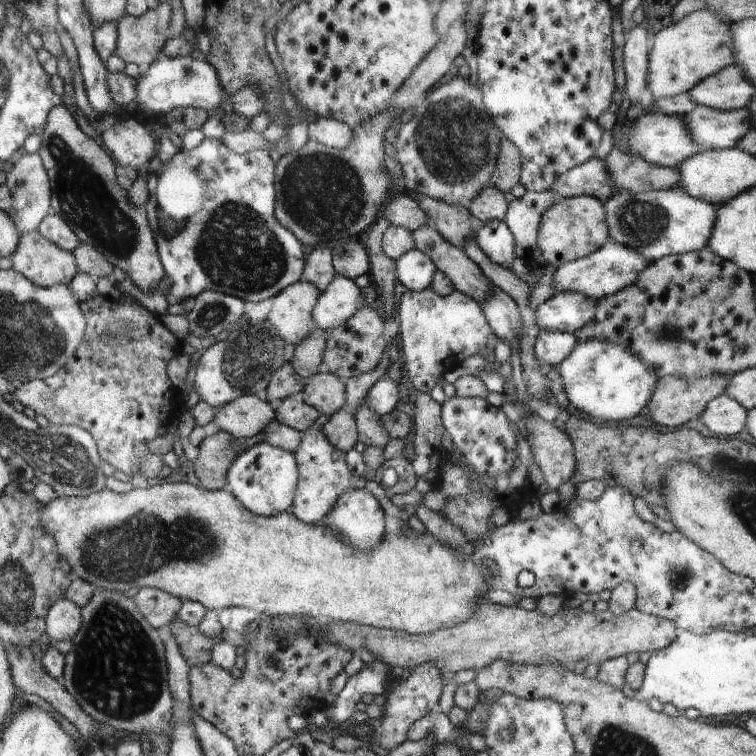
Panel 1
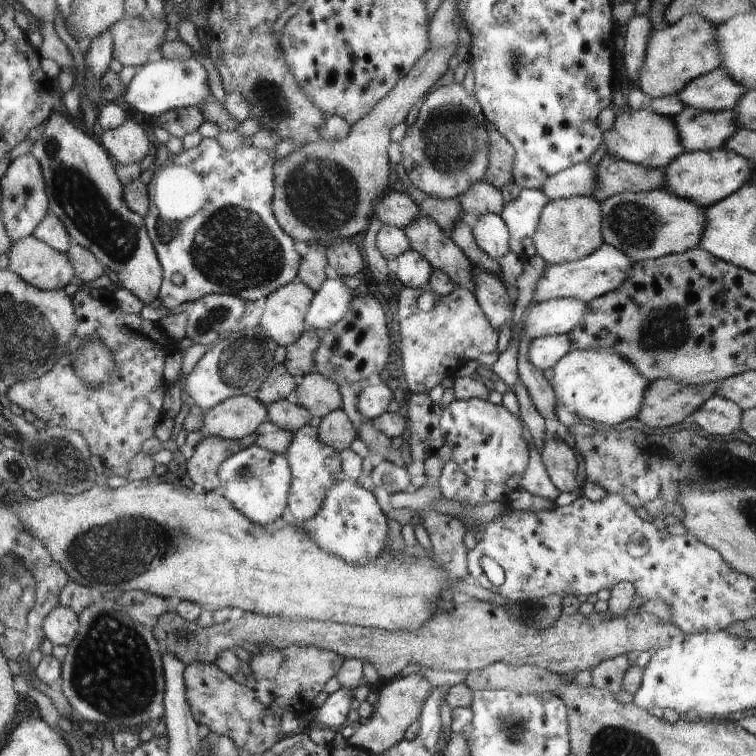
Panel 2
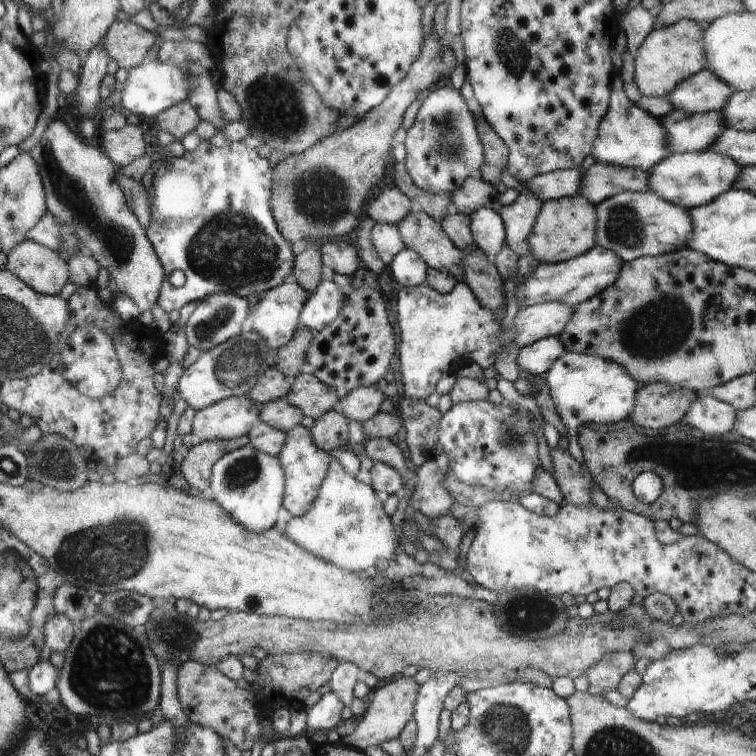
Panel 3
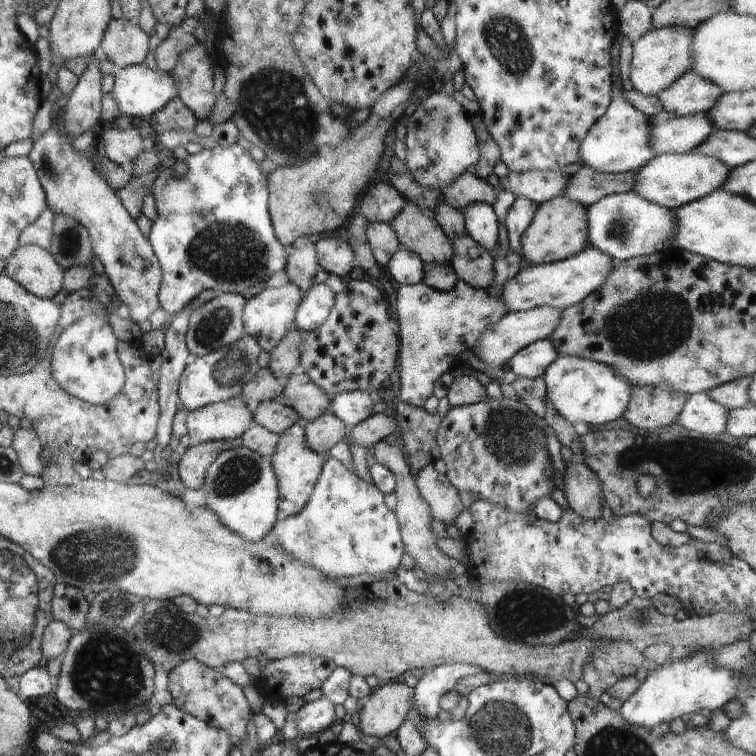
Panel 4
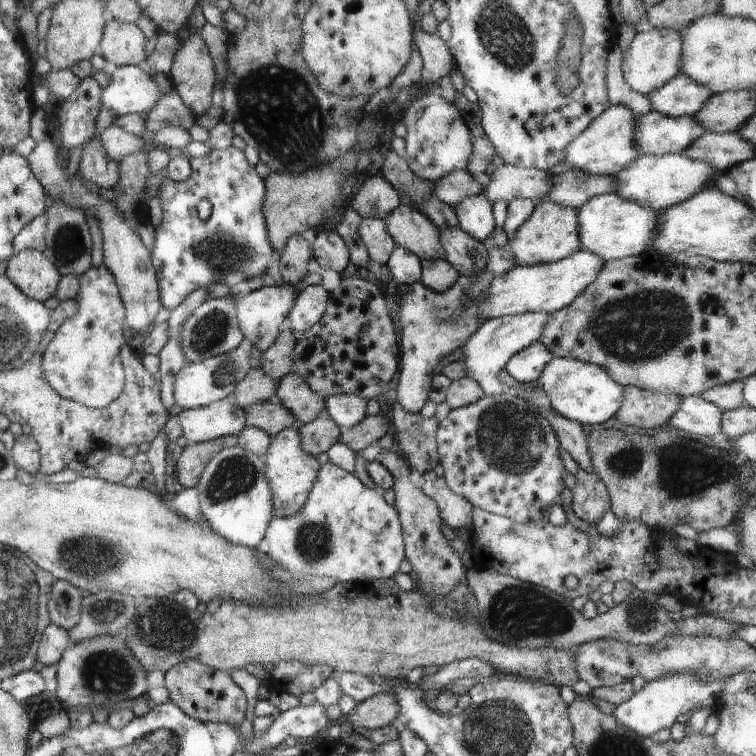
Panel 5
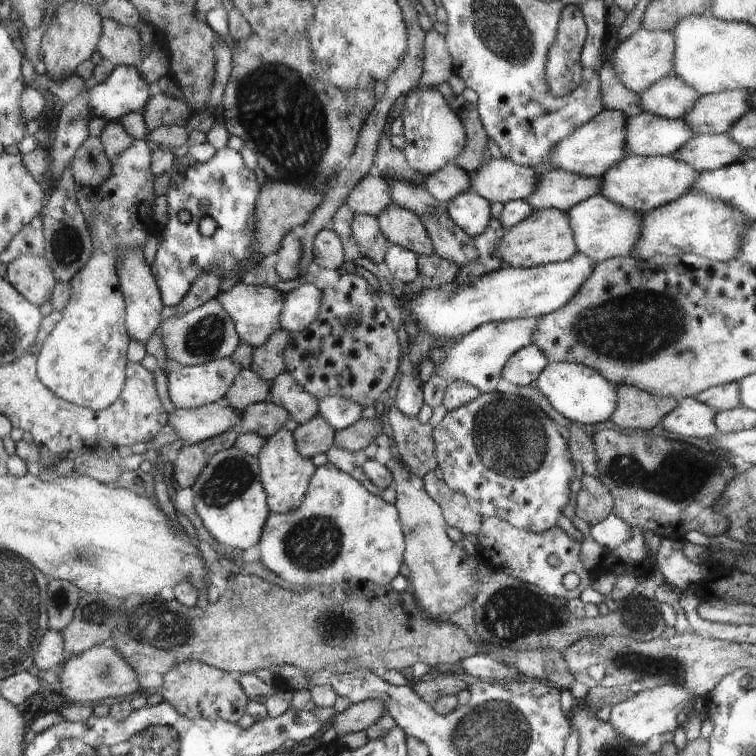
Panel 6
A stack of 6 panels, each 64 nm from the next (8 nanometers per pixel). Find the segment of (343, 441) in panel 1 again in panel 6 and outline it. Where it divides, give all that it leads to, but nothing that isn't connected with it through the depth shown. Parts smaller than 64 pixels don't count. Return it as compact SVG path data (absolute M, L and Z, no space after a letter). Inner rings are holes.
M317 415L308 422L299 425L292 434L296 440L298 452L302 456L312 459L331 449L335 431Z

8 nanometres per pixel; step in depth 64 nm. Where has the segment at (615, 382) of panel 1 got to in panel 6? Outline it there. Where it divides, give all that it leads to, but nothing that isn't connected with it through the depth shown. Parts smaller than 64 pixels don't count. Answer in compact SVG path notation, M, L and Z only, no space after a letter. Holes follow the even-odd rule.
M548 362L547 368L544 368L543 373L536 380L536 386L554 410L568 420L582 425L594 426L608 421L618 404L617 386L595 369L587 368L582 364Z

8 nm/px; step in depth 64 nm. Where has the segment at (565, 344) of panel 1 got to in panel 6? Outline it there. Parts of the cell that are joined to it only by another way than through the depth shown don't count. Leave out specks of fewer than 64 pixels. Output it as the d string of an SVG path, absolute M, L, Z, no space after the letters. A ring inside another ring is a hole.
M532 344L516 352L507 361L502 378L514 386L528 386L539 379L547 364L548 360L544 352Z

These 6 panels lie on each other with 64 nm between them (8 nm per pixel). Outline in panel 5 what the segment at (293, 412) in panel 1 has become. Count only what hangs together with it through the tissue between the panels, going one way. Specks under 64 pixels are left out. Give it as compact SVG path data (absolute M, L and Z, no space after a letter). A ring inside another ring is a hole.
M277 401L259 402L245 411L246 426L262 428L272 437L295 421L294 414Z

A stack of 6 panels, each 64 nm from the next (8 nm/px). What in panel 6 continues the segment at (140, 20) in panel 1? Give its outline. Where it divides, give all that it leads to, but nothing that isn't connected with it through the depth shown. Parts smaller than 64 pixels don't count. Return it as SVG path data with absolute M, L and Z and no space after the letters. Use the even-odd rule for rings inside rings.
M105 18L99 52L102 59L109 60L114 67L123 65L138 68L142 60L140 34L134 27L120 25L118 21Z

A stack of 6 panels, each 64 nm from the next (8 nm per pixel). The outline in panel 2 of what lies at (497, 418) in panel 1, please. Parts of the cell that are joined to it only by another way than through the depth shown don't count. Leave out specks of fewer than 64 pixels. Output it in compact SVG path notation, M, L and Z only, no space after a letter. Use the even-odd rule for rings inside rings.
M478 398L455 399L442 409L439 424L444 443L452 450L452 462L456 462L468 478L504 484L510 476L514 476L514 472L522 477L526 474L530 446L524 438L524 426L522 420L506 410L504 405Z

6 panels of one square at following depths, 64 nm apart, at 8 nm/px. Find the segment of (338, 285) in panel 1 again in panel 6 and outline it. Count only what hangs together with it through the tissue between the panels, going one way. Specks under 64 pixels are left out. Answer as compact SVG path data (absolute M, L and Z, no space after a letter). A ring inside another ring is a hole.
M306 282L295 290L282 294L284 308L280 314L280 326L289 334L301 332L318 318L322 306L322 290Z

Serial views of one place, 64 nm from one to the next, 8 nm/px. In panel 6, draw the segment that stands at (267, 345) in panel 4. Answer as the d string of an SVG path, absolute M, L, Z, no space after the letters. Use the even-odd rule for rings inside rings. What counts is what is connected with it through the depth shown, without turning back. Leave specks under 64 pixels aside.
M248 279L238 282L226 292L221 292L217 298L235 325L240 345L247 344L253 348L263 346L272 336L272 332L275 332L280 326L284 296L274 288L255 286Z

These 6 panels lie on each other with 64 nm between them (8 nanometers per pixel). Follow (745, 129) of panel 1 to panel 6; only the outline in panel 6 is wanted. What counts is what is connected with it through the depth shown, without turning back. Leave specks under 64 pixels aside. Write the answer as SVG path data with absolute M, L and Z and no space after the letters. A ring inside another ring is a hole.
M648 112L626 118L626 148L630 155L670 157L694 138L694 130L682 119L658 117Z

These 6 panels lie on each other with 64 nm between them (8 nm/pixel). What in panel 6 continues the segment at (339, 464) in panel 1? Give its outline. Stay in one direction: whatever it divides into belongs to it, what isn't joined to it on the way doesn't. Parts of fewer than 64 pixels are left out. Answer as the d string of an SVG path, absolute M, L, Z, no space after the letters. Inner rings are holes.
M284 428L279 429L265 440L256 458L259 460L260 478L268 496L270 512L285 514L299 508L307 495L312 476L315 475L317 468L314 468L310 459L298 452L292 432Z

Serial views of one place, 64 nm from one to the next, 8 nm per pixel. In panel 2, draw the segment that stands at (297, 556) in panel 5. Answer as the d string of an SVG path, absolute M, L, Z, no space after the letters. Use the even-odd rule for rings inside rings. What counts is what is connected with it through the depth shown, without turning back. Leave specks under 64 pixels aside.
M345 478L332 484L328 488L327 499L320 508L320 514L314 520L307 523L296 523L300 530L320 544L324 552L332 552L334 556L340 556L342 560L348 560L350 564L368 564L382 555L382 550L388 546L388 520L384 512L380 510L376 498L372 492L358 486L355 480Z

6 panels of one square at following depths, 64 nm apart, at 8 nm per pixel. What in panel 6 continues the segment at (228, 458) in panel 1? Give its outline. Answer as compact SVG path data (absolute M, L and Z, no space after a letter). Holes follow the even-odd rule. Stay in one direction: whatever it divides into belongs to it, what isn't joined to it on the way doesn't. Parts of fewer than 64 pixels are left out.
M229 429L219 436L194 445L184 443L174 462L174 476L178 486L182 489L192 487L218 452L234 447L238 434L236 429Z

